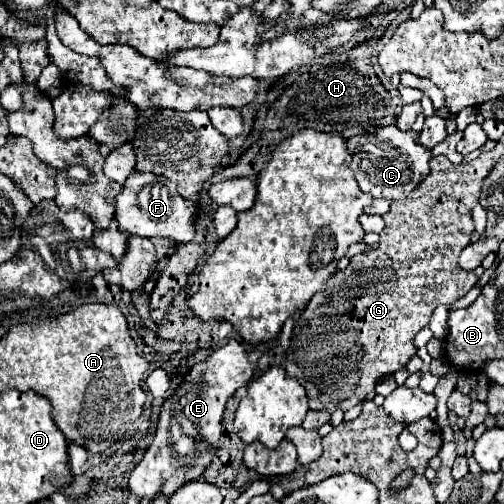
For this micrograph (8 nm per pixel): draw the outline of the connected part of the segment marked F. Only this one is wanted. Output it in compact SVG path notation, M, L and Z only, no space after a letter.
M132 171L122 191L116 195L118 229L140 237L168 237L176 243L188 243L194 237L194 213L196 205L184 201L172 181L154 173Z

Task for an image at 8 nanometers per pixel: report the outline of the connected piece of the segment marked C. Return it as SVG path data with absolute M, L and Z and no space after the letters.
M396 125L378 127L374 133L364 133L352 155L350 169L362 191L374 197L402 199L426 177L430 151L418 143L418 131L402 131Z

